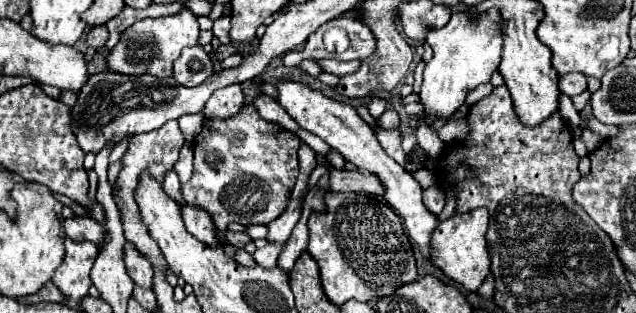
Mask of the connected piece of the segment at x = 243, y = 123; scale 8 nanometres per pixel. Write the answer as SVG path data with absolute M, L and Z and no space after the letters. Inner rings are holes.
M261 87L247 88L243 93L243 109L237 115L225 120L203 121L203 131L195 137L193 147L193 177L181 185L185 203L205 209L221 233L233 221L241 225L267 225L277 219L287 205L287 193L293 189L299 173L299 139L281 125L259 117L253 101L264 93Z

